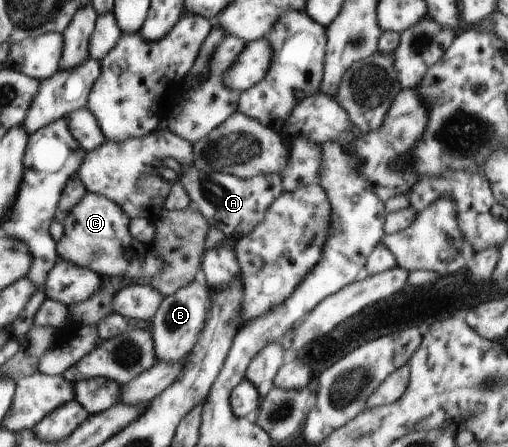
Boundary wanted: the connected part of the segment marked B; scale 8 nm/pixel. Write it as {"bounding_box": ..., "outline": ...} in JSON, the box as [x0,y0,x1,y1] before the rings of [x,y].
{"bounding_box":[150,278,211,362],"outline":[[[199,278],[173,295],[164,297],[152,319],[153,327],[150,329],[157,361],[178,362],[196,346],[200,333],[209,319],[210,293],[211,289]]]}

